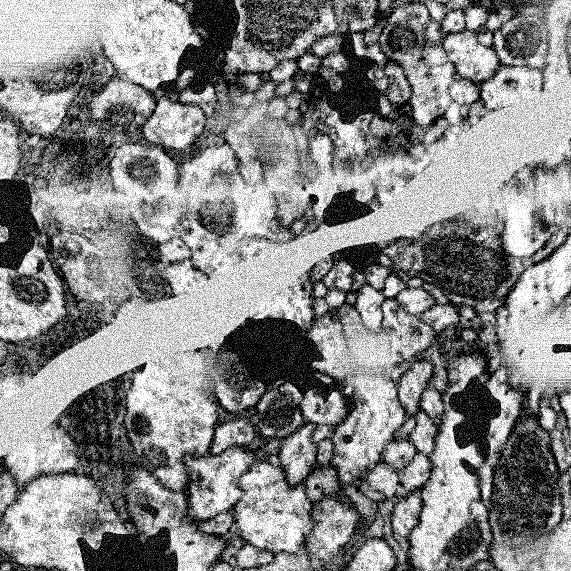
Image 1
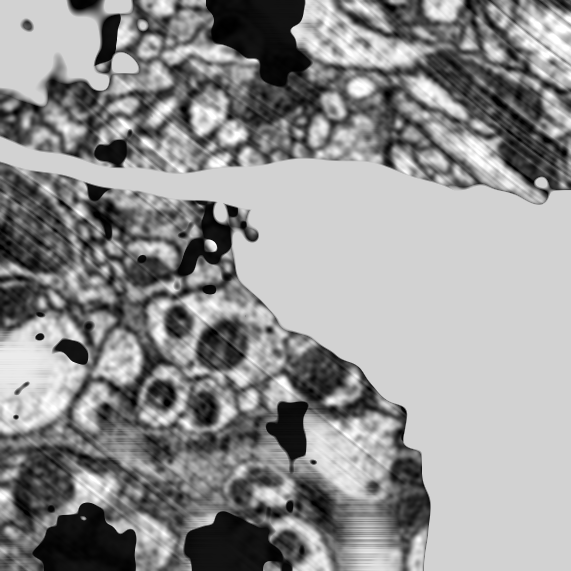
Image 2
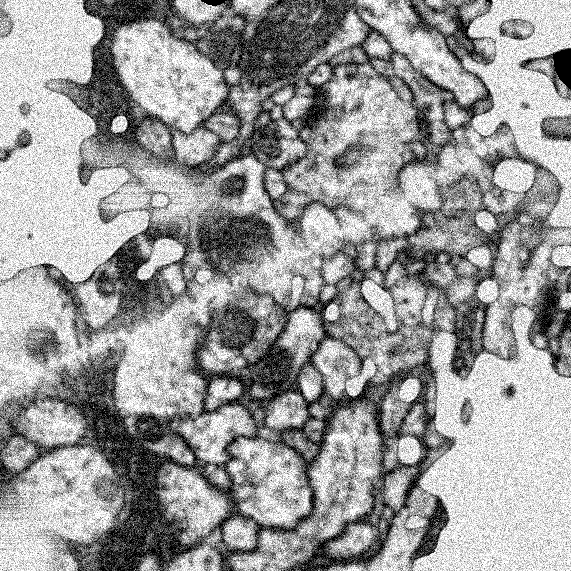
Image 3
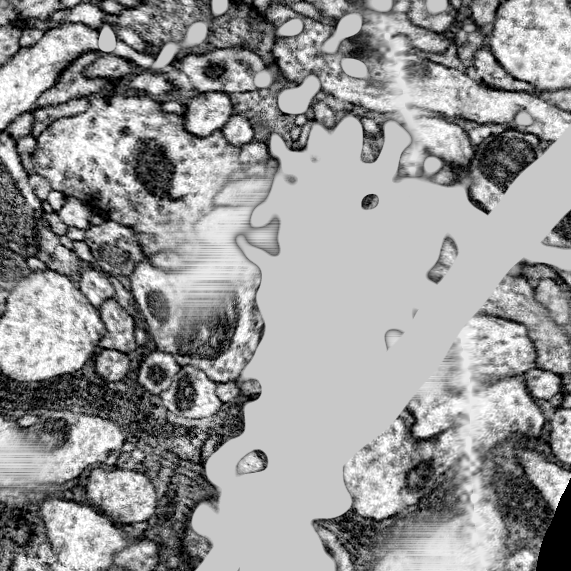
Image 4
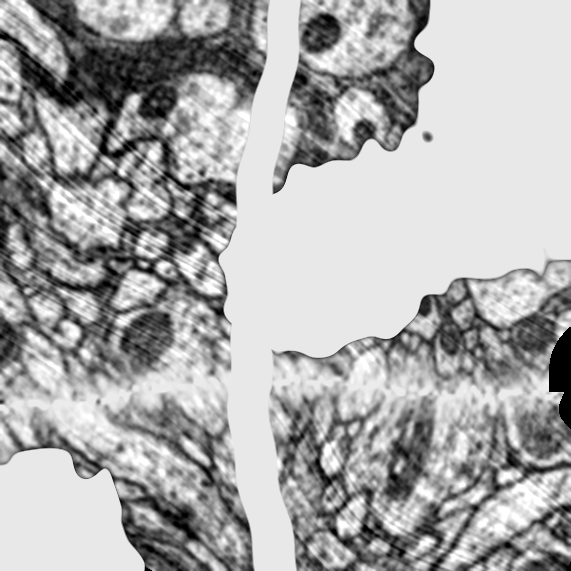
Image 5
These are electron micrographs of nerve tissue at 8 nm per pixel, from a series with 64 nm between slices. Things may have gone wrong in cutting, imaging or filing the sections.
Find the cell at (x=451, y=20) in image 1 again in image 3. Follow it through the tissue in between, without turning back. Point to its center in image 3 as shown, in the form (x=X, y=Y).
(x=457, y=49)

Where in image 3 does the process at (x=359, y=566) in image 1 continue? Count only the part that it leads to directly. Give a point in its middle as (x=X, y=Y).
(x=361, y=538)

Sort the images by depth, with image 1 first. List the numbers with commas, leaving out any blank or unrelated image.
1, 2, 3, 4, 5

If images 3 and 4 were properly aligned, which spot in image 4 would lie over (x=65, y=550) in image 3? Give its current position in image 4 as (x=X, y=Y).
(x=503, y=565)

